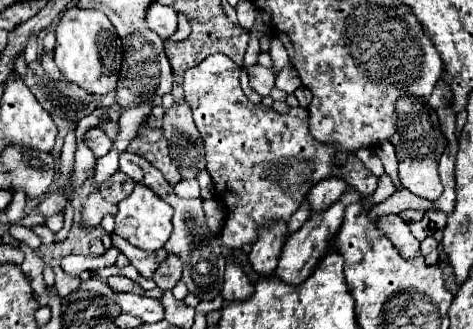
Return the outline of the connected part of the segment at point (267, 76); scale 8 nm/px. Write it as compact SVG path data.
M254 65L250 71L250 87L258 93L258 95L268 95L274 89L274 75L270 69Z

